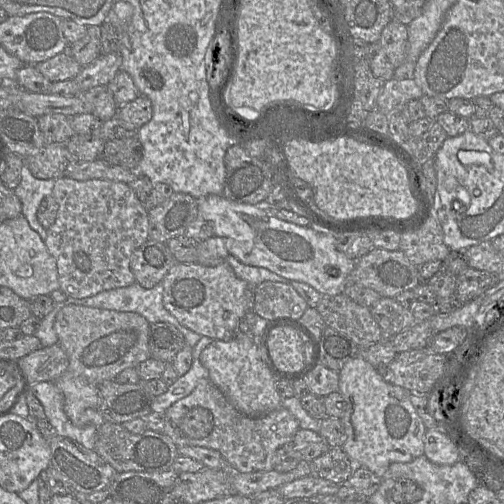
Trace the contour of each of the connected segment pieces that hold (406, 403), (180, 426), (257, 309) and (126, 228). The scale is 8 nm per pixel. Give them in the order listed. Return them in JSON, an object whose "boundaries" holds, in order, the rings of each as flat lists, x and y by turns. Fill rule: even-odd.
{"boundaries":[[[355,357,339,371,339,392,347,403,347,409,340,418,347,435,342,449,356,467,366,468,382,478,392,463,410,462,424,454,424,435,427,429,410,400,408,390,387,382,378,369,362,357]],[[208,378,200,381,191,394,177,401,165,411,163,434,169,437,176,447,199,446,217,450,231,471,250,473,273,470,275,452,281,446,291,442,299,429,297,419,282,406,260,417,248,417,241,414]],[[265,281,253,288,253,311,269,321,298,322,308,308,305,300,288,284]],[[61,177,55,180,52,196,58,204,58,211,55,222,47,230,44,243,56,260,60,290,68,298,82,299,134,284,136,280,130,270,130,257,148,240,149,219,129,185,107,179,79,181]]]}

